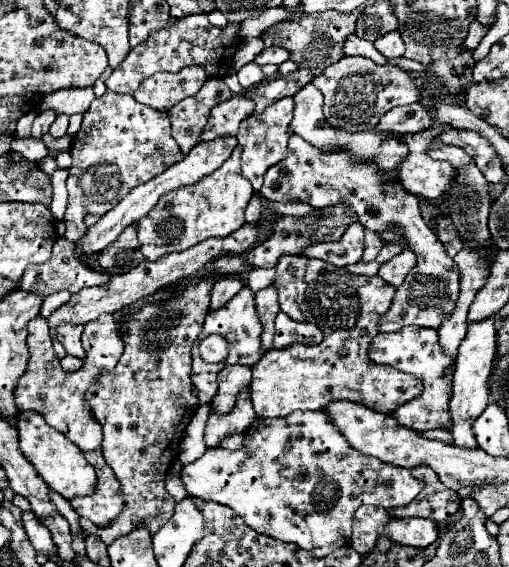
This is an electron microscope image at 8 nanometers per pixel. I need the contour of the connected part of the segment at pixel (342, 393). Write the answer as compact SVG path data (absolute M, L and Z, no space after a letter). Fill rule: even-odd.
M291 254L279 258L275 272L273 286L279 294L281 310L293 320L319 326L323 342L317 346L271 349L253 366L249 390L259 418L287 416L297 410L321 410L331 400L351 400L375 412L391 414L421 392L421 382L415 376L375 364L367 354L371 340L379 334L379 322L391 306L395 286L389 286L381 276L355 276L331 262Z

